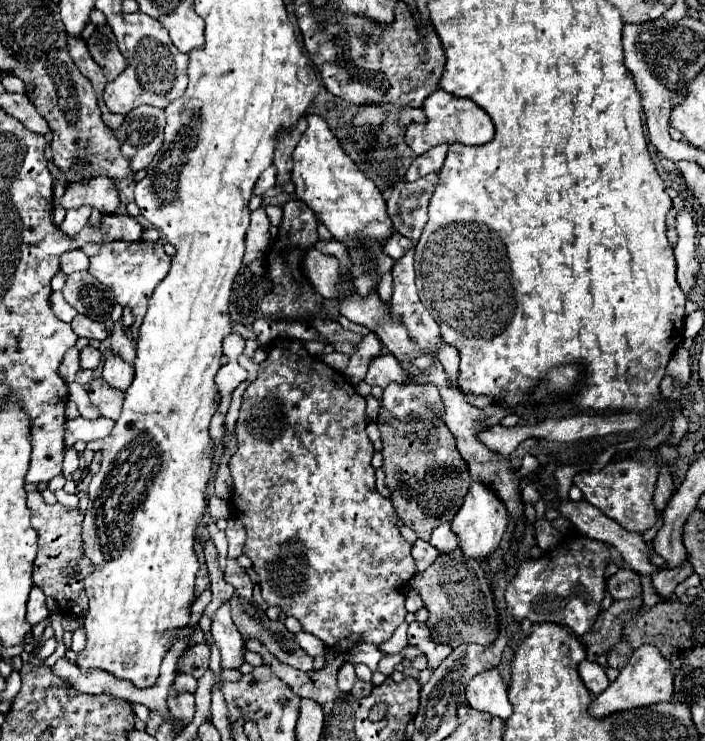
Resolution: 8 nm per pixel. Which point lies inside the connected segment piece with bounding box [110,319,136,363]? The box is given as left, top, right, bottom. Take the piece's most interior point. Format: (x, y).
(121, 344)

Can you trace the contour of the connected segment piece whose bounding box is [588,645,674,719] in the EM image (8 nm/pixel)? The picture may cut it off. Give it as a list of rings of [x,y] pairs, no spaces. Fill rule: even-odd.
[[[650,645],[640,647],[640,651],[634,651],[634,655],[630,657],[630,663],[620,671],[620,677],[614,683],[610,683],[610,687],[604,693],[592,699],[588,713],[596,719],[604,719],[616,711],[646,707],[658,701],[672,701],[672,681],[674,675],[670,675],[670,665],[666,663],[666,659],[658,655],[658,649]]]

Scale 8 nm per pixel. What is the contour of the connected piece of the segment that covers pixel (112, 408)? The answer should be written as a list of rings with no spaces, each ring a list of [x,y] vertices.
[[[102,377],[92,379],[90,385],[88,385],[88,391],[90,391],[92,403],[100,409],[102,417],[108,417],[108,419],[114,419],[114,421],[120,419],[124,391],[110,387]]]

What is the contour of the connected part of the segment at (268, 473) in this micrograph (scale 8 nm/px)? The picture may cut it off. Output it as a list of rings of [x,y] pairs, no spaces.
[[[276,339],[274,345],[270,345],[270,355],[264,363],[260,363],[260,371],[256,381],[252,381],[248,385],[248,389],[244,391],[244,399],[242,399],[242,407],[240,407],[240,417],[236,423],[236,437],[238,437],[238,449],[230,459],[230,473],[234,479],[234,493],[232,493],[232,505],[236,509],[232,509],[232,515],[238,517],[244,527],[246,527],[246,545],[244,545],[244,555],[252,561],[254,571],[258,573],[260,579],[260,587],[262,587],[262,597],[270,607],[280,607],[280,611],[284,615],[296,617],[302,625],[302,631],[316,635],[320,641],[324,641],[324,645],[328,647],[342,647],[342,649],[350,649],[356,643],[374,643],[380,645],[382,641],[390,639],[392,633],[396,631],[396,627],[400,623],[404,623],[404,615],[406,615],[406,607],[404,607],[404,583],[408,583],[412,579],[412,575],[416,573],[416,563],[410,555],[410,543],[400,535],[394,519],[396,519],[396,511],[390,503],[390,499],[384,499],[378,491],[376,491],[376,477],[374,477],[374,469],[370,465],[372,455],[374,455],[374,447],[366,435],[366,399],[362,395],[356,393],[356,387],[350,383],[346,383],[344,375],[326,367],[322,363],[322,367],[314,367],[314,359],[312,355],[302,347],[302,341],[284,341],[284,339]]]

